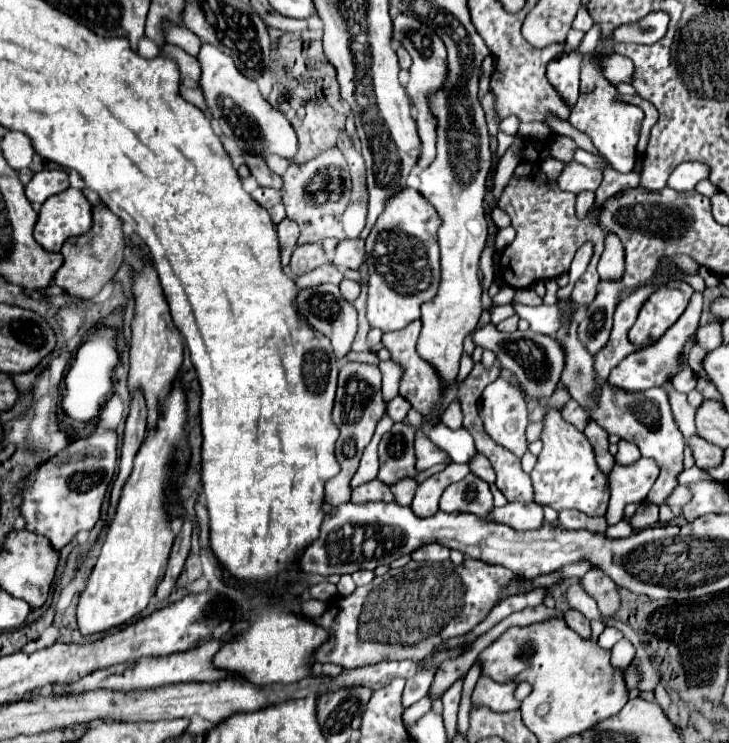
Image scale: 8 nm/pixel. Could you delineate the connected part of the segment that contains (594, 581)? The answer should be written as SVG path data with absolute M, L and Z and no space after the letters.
M589 569L587 575L583 577L583 589L595 597L599 611L605 617L613 617L615 611L619 609L619 595L615 591L615 583L601 571L601 569Z

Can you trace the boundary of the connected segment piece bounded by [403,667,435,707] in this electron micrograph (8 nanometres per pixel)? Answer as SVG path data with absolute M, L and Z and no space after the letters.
M423 667L413 679L407 681L405 685L405 691L403 691L403 707L409 707L413 705L415 701L419 701L421 697L425 697L429 693L429 687L433 683L433 671Z

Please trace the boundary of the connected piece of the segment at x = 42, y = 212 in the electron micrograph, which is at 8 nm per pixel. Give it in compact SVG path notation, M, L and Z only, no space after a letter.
M65 189L49 197L39 209L35 241L47 251L61 251L67 237L91 229L91 203L79 189Z

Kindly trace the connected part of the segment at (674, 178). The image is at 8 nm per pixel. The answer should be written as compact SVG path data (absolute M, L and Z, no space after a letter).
M681 163L669 177L667 185L675 191L693 191L693 187L697 185L697 181L707 179L709 169L701 163Z

